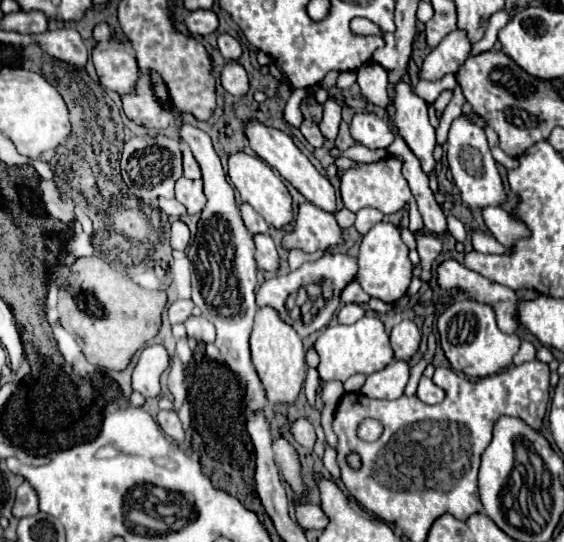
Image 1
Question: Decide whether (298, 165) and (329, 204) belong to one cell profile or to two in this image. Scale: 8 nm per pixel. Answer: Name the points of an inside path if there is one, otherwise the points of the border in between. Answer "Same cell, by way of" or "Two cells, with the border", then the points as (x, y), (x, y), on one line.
Same cell, by way of (313, 183)

